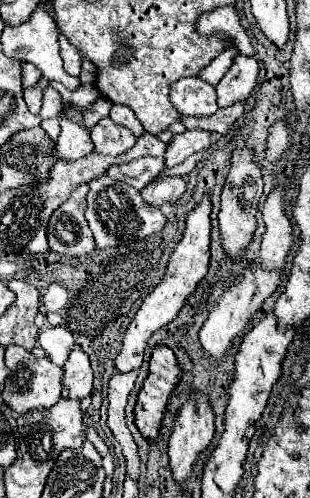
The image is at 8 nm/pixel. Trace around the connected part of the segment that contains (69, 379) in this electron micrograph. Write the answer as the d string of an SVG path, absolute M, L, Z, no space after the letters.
M71 350L69 360L63 366L63 384L69 388L67 396L73 400L83 400L91 394L93 370L89 358L83 350Z

